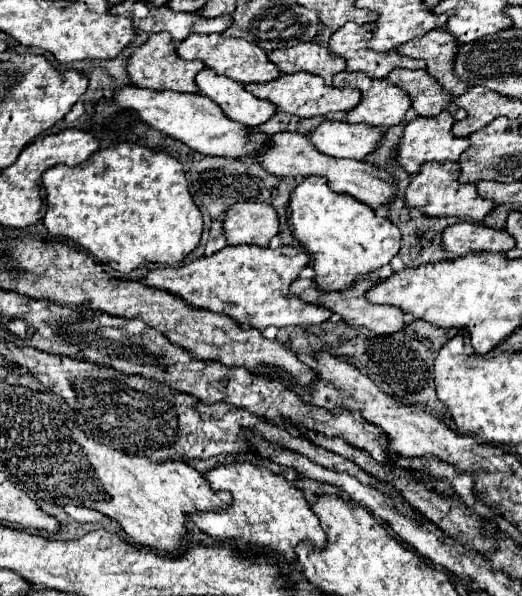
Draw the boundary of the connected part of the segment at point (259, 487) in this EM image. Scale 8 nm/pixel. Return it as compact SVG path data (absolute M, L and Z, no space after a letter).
M234 462L234 464L220 464L204 474L210 482L212 490L226 490L232 494L232 504L228 510L216 512L198 512L190 516L190 522L196 524L202 532L212 536L218 542L244 542L252 548L272 548L288 562L294 562L294 546L300 540L310 540L316 548L326 546L324 530L318 524L318 518L310 510L308 502L304 500L302 492L290 482L274 474L266 468L258 468L250 462Z

